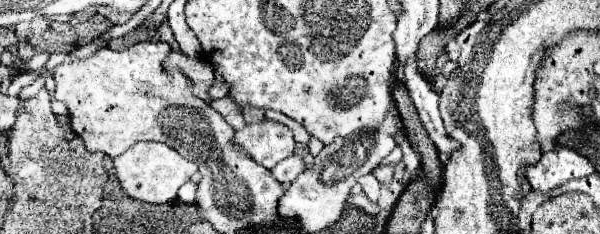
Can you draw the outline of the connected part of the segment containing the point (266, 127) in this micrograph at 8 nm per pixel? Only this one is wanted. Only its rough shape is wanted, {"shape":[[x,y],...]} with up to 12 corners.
{"shape":[[264,118],[236,132],[236,144],[266,168],[294,152],[292,130]]}

